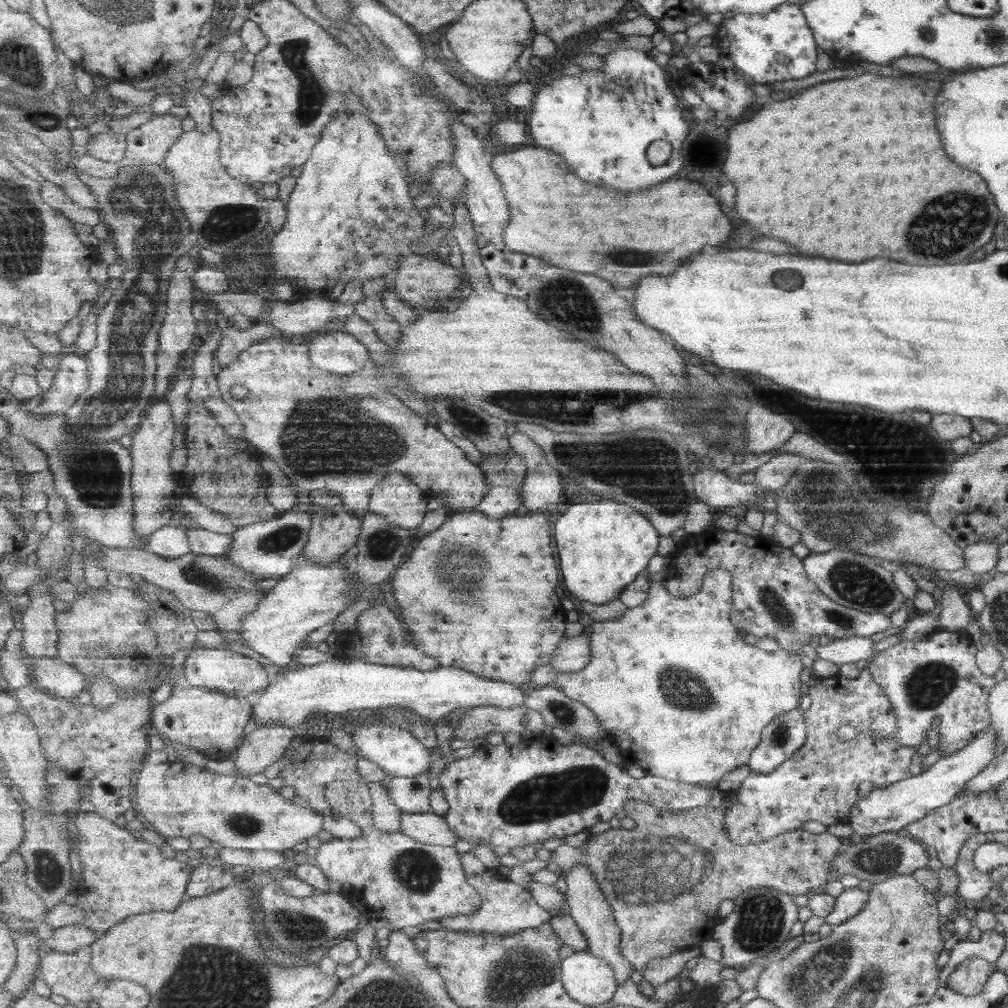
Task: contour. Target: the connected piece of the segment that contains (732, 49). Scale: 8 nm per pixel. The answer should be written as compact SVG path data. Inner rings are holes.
M784 2L766 14L737 14L717 27L714 43L722 56L732 59L737 70L758 84L800 80L814 73L819 49L804 13L796 4Z

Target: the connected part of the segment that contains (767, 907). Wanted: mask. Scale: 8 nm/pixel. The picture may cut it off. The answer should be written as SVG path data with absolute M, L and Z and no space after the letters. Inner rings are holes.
M752 888L738 895L734 910L716 925L714 940L722 946L720 964L729 968L747 967L773 955L791 938L790 928L798 920L798 909L792 895L775 888Z

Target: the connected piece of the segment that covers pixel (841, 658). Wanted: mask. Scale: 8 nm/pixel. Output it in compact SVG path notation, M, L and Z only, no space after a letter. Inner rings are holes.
M850 637L822 641L815 650L818 659L828 660L840 666L872 659L877 654L873 648L874 643L870 637Z

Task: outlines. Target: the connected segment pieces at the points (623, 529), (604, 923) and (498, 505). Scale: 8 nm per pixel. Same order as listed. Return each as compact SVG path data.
M614 499L594 503L571 501L570 508L556 522L556 542L563 564L564 586L579 600L592 604L608 604L620 599L639 576L647 573L650 560L658 555L662 535L655 524L637 508Z
M578 863L569 873L566 873L565 880L567 881L567 913L577 920L577 923L587 934L590 942L590 952L595 953L596 956L603 957L615 969L619 984L630 980L632 971L636 970L636 968L624 956L621 949L623 930L618 924L614 907L604 894L600 883L596 880L596 875L586 863Z
M490 486L490 491L484 502L478 507L480 512L493 519L500 520L515 515L524 505L524 500L518 490L504 486Z

